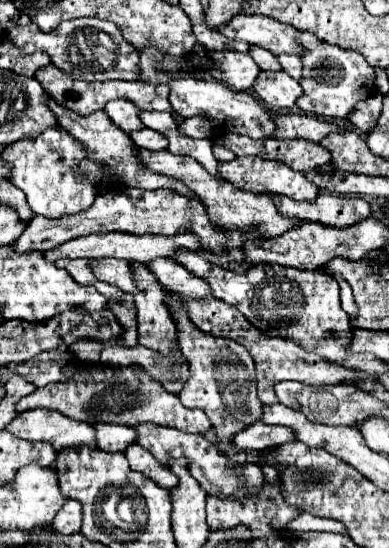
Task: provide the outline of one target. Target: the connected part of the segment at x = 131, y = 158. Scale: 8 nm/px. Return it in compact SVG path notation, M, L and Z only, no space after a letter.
M52 98L48 100L48 104L50 104L50 110L56 114L56 120L58 120L60 128L68 130L68 132L82 144L82 148L84 148L84 152L86 152L86 158L98 160L98 162L106 162L108 166L112 166L114 174L116 174L122 182L126 182L126 186L132 186L132 188L146 188L146 190L170 188L170 190L174 190L174 192L178 192L178 194L182 194L182 196L186 196L186 198L198 198L198 196L190 194L190 190L186 190L186 186L182 186L182 182L178 182L176 178L166 178L166 176L162 176L162 174L154 174L152 170L146 170L146 168L142 166L140 158L138 158L140 148L136 148L134 142L130 140L130 136L128 136L126 132L118 130L102 110L100 110L100 112L94 112L94 114L90 114L90 116L78 116L78 114L74 114L74 112L70 112L68 108L56 104Z

